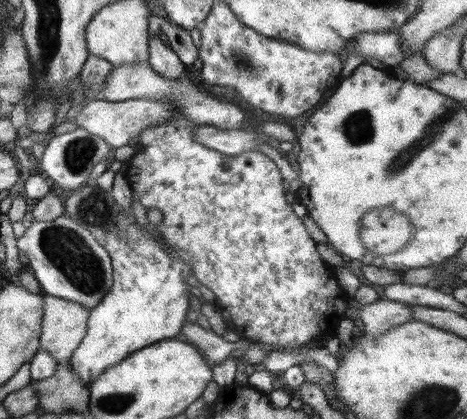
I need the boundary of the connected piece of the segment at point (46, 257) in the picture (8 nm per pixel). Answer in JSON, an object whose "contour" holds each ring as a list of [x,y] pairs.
{"contour":[[[60,215],[52,221],[33,221],[22,237],[17,238],[17,247],[28,257],[28,265],[40,284],[42,294],[48,294],[66,301],[80,303],[84,309],[94,309],[110,291],[113,284],[111,257],[105,247],[94,239],[86,228],[76,225],[73,219]]]}

